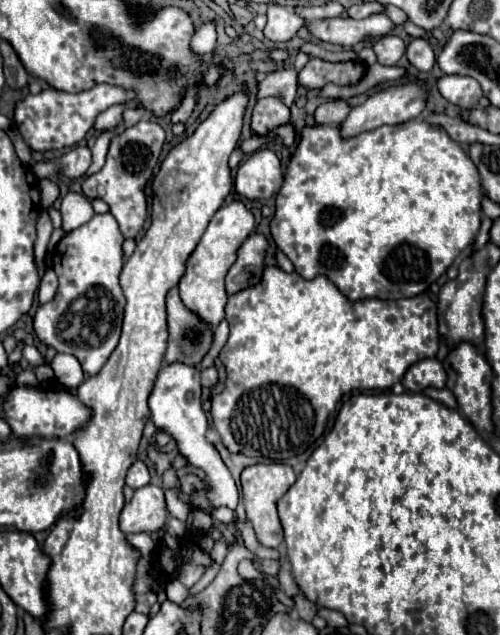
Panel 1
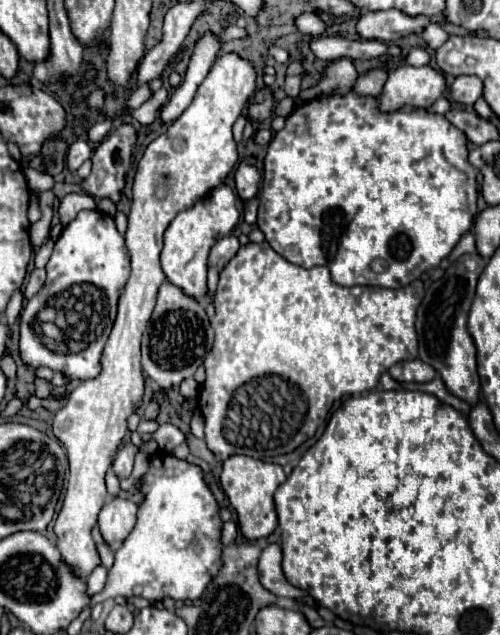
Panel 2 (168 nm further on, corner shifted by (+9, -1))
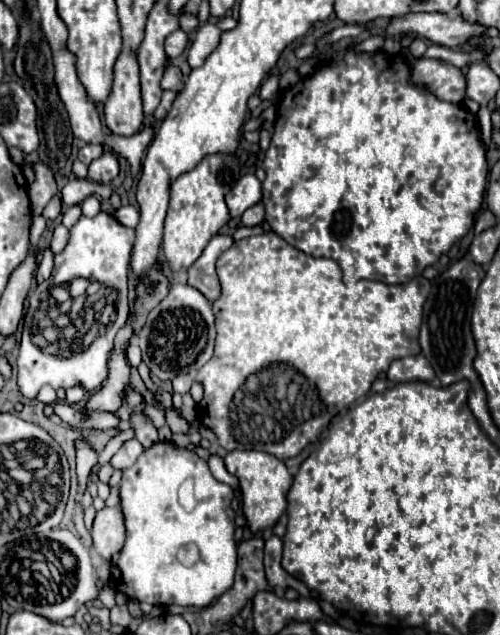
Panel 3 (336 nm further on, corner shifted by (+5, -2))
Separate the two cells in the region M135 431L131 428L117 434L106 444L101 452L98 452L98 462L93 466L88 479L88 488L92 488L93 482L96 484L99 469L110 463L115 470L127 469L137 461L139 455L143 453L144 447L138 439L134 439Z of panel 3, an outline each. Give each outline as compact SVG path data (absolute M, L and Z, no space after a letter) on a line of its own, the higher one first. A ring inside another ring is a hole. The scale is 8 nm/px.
M131 428L123 431L123 433L117 434L114 436L114 438L110 439L110 441L106 444L104 449L101 452L98 452L97 460L98 462L93 466L92 471L90 472L90 476L88 479L88 488L92 488L93 482L96 484L97 475L99 472L99 469L109 463L111 457L117 453L117 450L121 448L121 445L125 443L125 441L128 441L129 439L134 439L135 437L135 431L133 431Z
M129 439L121 445L121 448L111 457L109 463L115 470L127 469L127 467L131 467L137 461L143 451L144 447L138 439Z

